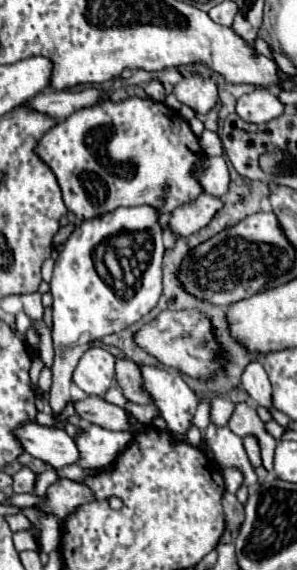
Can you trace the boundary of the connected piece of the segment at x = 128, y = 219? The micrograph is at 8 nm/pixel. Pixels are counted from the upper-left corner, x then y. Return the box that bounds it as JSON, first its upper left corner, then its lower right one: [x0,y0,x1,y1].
[50,207,162,413]

